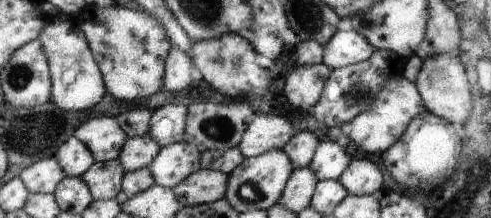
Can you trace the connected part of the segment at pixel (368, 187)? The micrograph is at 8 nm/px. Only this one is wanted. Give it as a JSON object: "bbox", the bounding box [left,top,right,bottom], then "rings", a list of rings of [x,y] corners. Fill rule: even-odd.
{"bbox":[339,158,383,196],"rings":[[[361,158],[353,160],[339,182],[346,187],[349,196],[373,195],[383,186],[383,174],[377,164]]]}

